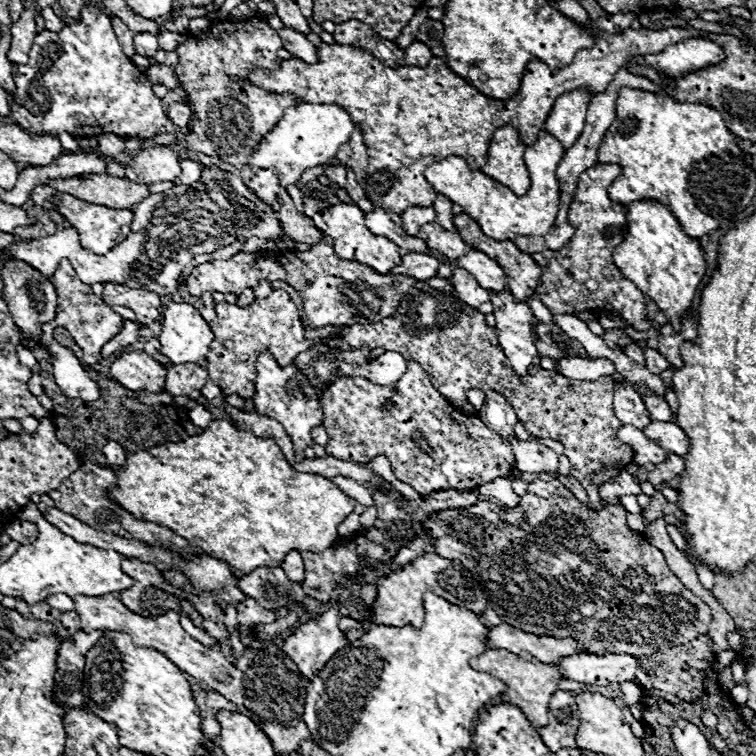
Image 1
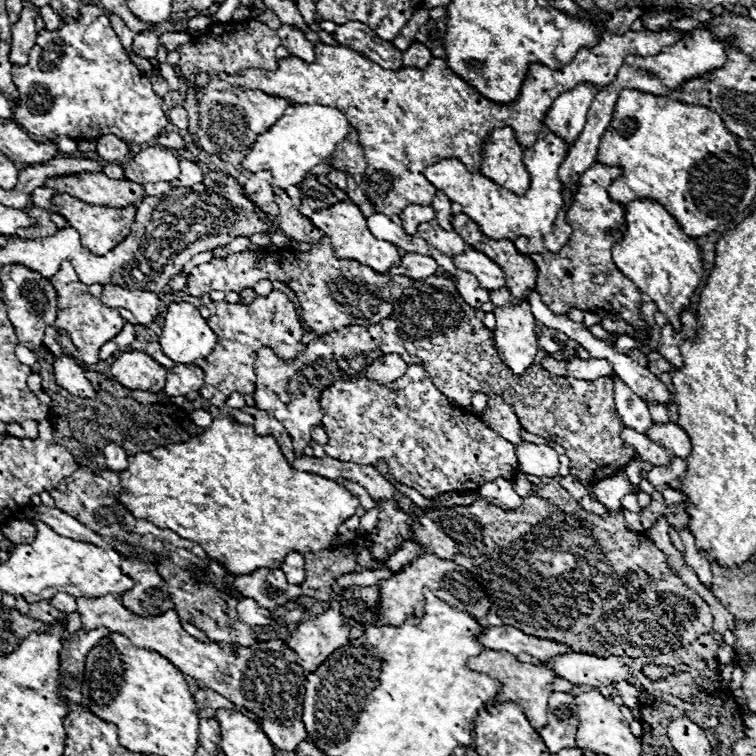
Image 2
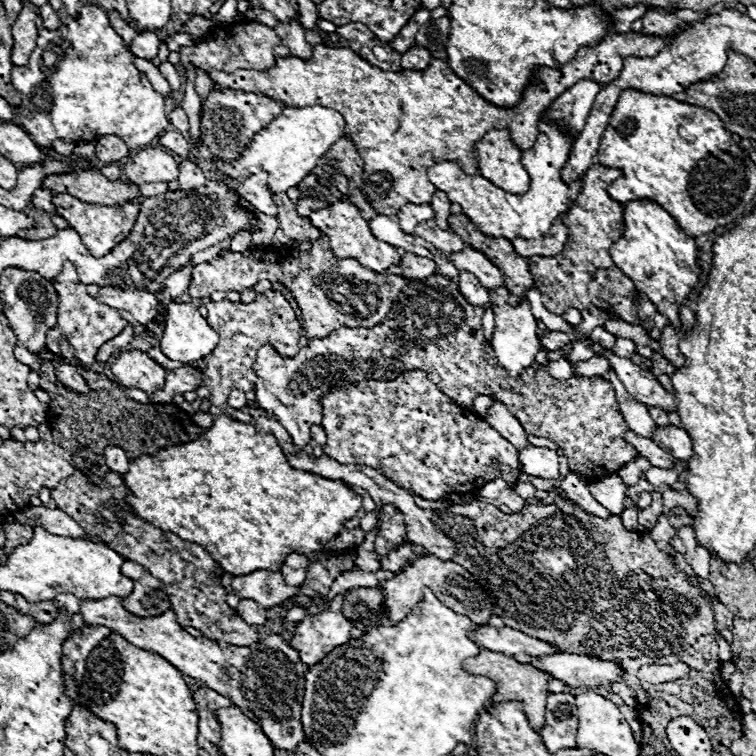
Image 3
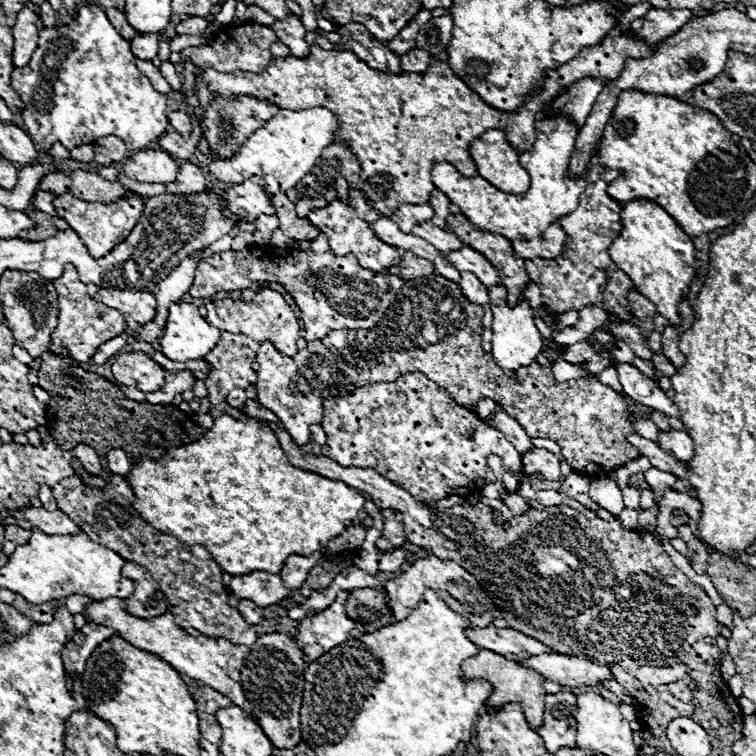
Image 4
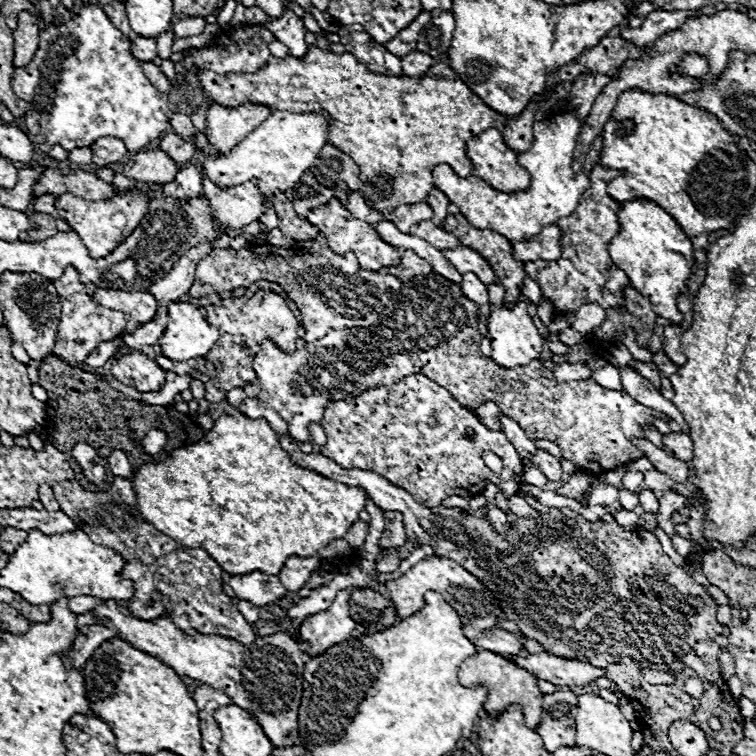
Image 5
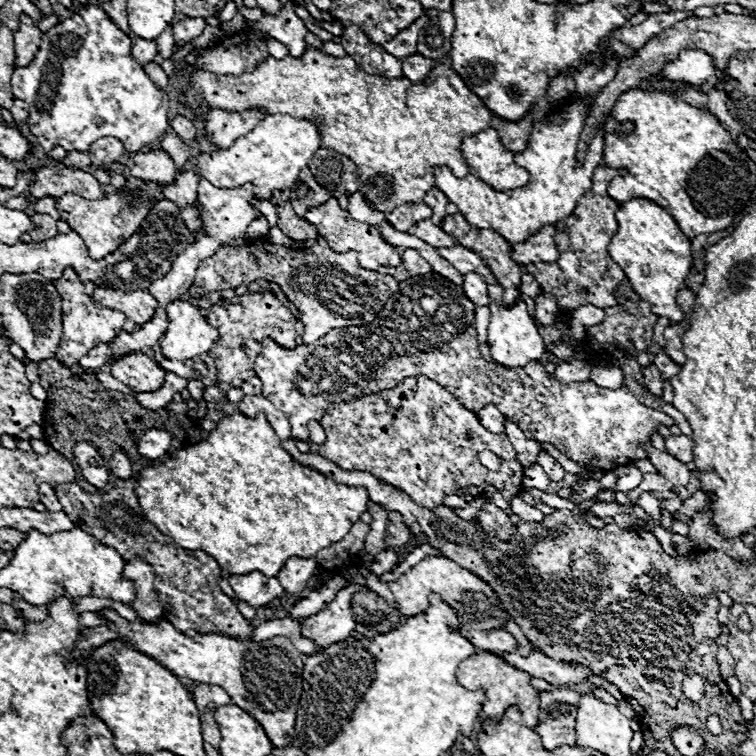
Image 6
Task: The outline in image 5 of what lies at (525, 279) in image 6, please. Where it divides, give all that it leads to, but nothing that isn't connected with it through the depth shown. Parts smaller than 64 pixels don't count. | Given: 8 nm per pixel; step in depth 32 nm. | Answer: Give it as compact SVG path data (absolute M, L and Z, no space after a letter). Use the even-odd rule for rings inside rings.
M526 276L526 280L524 280L524 288L522 288L522 296L526 296L534 306L538 306L538 302L540 302L540 288L538 288L538 284L530 278L530 276Z

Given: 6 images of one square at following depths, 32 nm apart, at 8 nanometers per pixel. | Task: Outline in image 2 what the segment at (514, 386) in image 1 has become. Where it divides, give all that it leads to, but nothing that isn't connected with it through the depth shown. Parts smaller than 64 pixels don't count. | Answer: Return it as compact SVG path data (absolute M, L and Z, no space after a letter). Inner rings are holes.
M430 276L426 280L414 280L412 286L406 288L402 298L396 302L396 308L394 308L392 316L388 316L388 320L382 320L380 324L374 324L368 328L344 326L340 330L334 330L334 332L326 334L324 338L310 342L310 346L304 352L300 352L292 362L286 362L286 364L282 364L270 348L262 348L258 352L258 360L254 362L254 370L256 370L254 402L256 402L256 408L264 410L268 416L272 416L284 424L286 432L290 434L290 438L294 442L296 456L302 456L302 450L312 442L312 438L310 438L312 426L320 426L320 422L322 422L322 414L318 414L320 394L334 380L356 376L354 372L360 370L364 364L368 364L368 360L366 360L368 356L378 358L378 356L384 356L388 352L396 352L408 364L420 364L428 372L428 376L436 384L436 388L440 388L440 392L444 392L444 396L448 396L458 406L470 406L472 392L502 394L502 398L508 404L512 404L512 408L514 408L514 412L516 412L516 416L526 432L554 440L554 442L564 446L566 456L570 458L570 464L572 464L570 474L576 476L588 490L592 490L594 484L616 476L630 460L634 460L634 456L636 456L634 448L620 440L620 430L624 428L624 424L616 416L614 390L612 390L610 376L602 376L598 380L576 380L576 378L562 378L562 376L556 378L539 364L532 364L524 376L512 374L512 370L508 370L508 366L504 366L502 356L498 354L498 350L494 346L494 332L490 332L482 324L484 312L480 308L472 308L470 304L466 304L454 288L456 288L454 282L450 278L444 278L444 276ZM356 352L364 354L364 360L362 358L352 360L350 362L352 370L348 374L344 374L342 368L346 364L342 364L340 356L348 356L348 354L356 354Z

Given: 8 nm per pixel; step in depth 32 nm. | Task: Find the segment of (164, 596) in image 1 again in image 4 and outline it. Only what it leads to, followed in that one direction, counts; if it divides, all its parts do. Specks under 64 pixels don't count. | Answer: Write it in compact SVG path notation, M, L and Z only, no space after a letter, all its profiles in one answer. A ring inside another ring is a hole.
M144 570L144 576L140 580L134 580L134 594L126 598L124 604L126 604L126 610L138 618L154 618L168 610L164 602L164 594L156 586L148 570Z

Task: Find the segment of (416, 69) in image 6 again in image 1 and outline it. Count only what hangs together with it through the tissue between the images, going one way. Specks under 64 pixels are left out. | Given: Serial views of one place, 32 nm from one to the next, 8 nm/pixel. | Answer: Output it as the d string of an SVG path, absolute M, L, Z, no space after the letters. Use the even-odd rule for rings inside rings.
M414 40L408 48L406 48L406 58L404 62L408 66L418 66L418 68L424 68L428 64L428 60L432 58L432 52L426 44L420 44L418 40Z

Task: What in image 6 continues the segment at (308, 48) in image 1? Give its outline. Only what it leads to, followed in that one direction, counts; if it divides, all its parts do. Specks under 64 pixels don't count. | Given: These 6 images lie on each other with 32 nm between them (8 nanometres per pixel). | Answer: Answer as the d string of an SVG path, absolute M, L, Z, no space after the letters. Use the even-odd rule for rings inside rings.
M290 2L282 6L278 16L264 14L262 20L246 22L246 24L250 28L258 28L258 30L268 32L272 38L282 42L288 48L288 54L294 56L294 58L300 58L304 54L304 50L306 50L304 36L306 36L308 30L304 26L304 22L294 14L294 8L292 8Z

